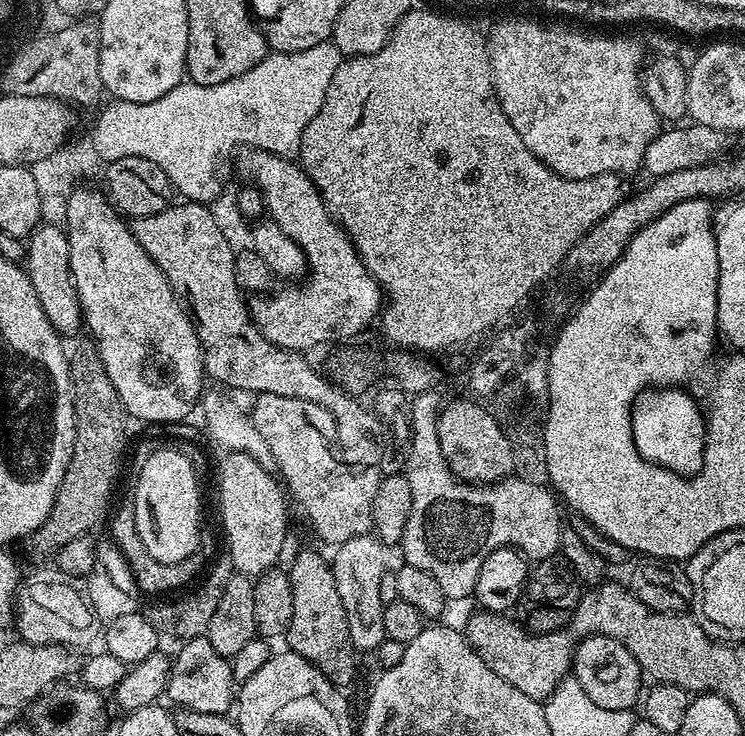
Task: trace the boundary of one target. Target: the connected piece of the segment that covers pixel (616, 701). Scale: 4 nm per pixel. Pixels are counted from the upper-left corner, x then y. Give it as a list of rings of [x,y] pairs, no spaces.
[[[586,636],[577,643],[576,651],[572,654],[571,675],[578,686],[582,686],[586,698],[590,698],[594,706],[602,706],[602,710],[635,709],[642,696],[642,673],[634,654],[630,654],[622,642],[609,636]]]

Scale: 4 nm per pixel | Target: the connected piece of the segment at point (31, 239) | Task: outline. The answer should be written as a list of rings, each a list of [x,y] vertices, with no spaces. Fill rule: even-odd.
[[[41,223],[40,227],[27,237],[26,271],[30,278],[30,286],[34,286],[34,294],[38,294],[38,302],[42,305],[46,318],[50,318],[50,326],[54,326],[54,330],[62,338],[74,335],[82,328],[84,315],[70,270],[68,233],[63,227]]]

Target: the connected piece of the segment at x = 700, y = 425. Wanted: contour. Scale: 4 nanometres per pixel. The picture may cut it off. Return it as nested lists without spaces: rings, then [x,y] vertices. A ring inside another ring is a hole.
[[[680,386],[645,390],[632,406],[632,441],[644,460],[689,477],[700,471],[704,461],[706,416],[695,396]]]

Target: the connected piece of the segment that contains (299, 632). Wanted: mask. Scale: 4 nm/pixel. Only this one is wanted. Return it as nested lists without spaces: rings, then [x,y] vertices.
[[[300,552],[292,568],[287,569],[287,574],[294,594],[294,614],[290,618],[290,626],[286,633],[287,647],[297,652],[302,658],[306,658],[306,662],[310,662],[318,670],[322,670],[322,674],[331,684],[335,684],[341,690],[347,689],[347,684],[352,684],[356,680],[358,651],[351,642],[346,611],[343,609],[342,599],[338,598],[338,589],[329,561],[323,560],[316,552]]]

